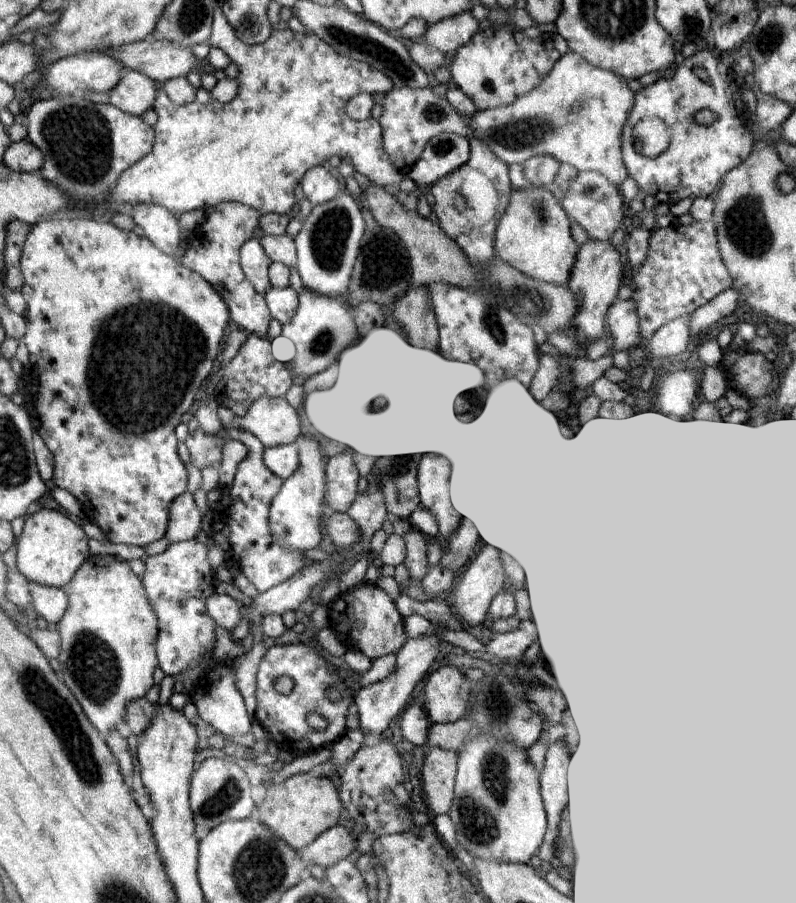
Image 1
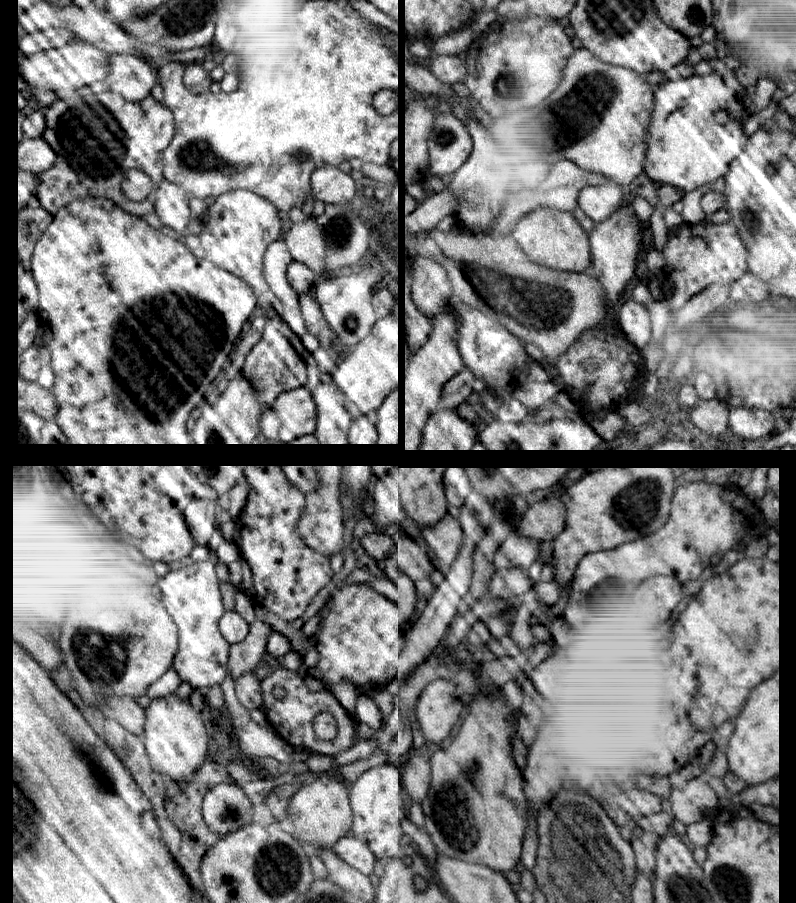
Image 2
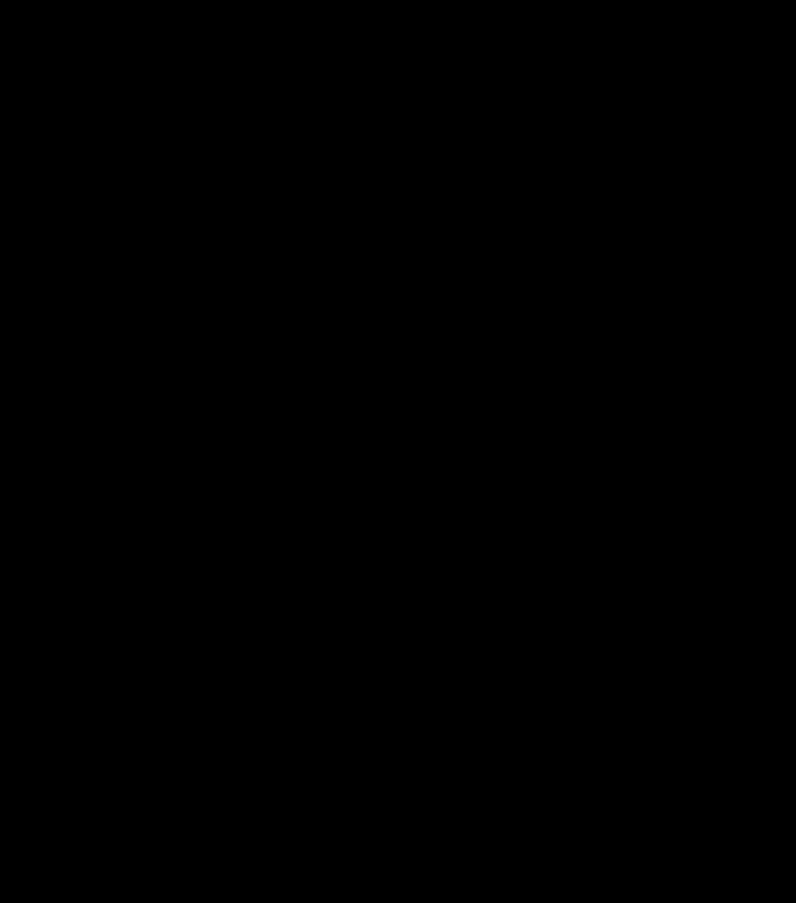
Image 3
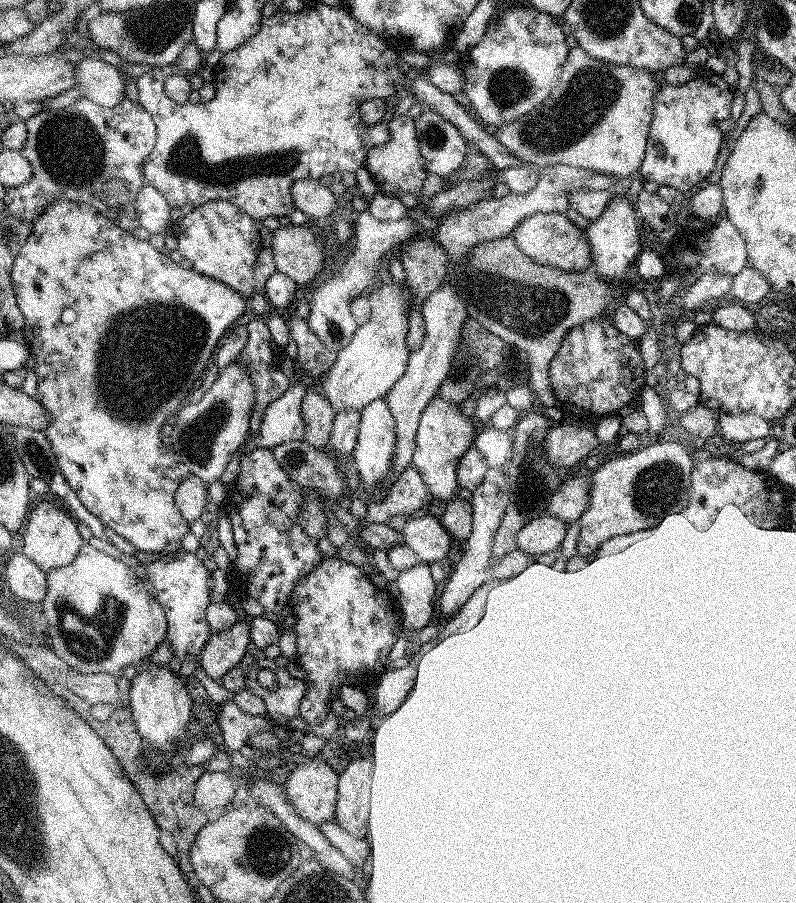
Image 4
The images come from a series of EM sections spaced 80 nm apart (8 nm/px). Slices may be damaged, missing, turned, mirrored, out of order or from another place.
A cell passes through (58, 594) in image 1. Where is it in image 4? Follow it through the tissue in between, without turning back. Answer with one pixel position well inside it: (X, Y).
(29, 583)

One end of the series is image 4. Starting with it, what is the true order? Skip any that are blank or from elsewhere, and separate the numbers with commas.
4, 2, 1

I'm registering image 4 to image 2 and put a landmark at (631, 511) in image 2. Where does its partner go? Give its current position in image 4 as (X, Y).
(648, 495)

